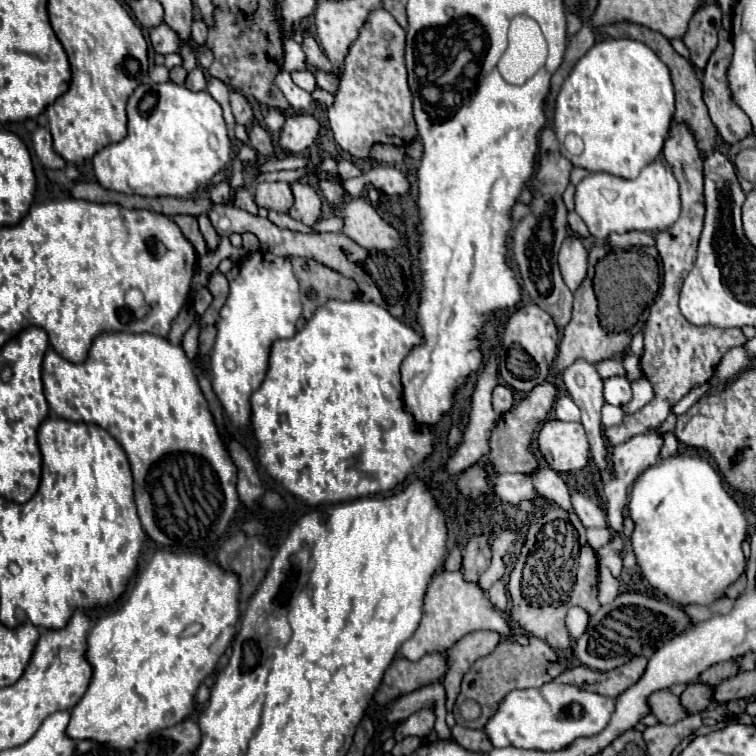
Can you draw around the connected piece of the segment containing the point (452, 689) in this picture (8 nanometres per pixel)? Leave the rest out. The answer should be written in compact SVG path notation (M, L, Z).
M480 630L480 632L472 632L468 636L464 636L462 640L458 640L448 652L448 672L444 676L444 688L448 694L448 712L452 712L456 698L460 694L460 682L464 678L464 674L468 672L468 668L482 656L488 656L488 652L492 652L492 648L496 648L496 644L500 642L500 634L492 632L492 630Z

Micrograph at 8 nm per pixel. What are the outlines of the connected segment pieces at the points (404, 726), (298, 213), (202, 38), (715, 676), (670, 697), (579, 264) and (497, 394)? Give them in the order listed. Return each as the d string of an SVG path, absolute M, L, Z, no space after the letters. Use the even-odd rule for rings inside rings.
M422 708L420 712L408 716L404 722L396 726L396 738L404 740L406 736L428 736L434 730L434 712L430 708Z
M294 182L292 194L294 194L294 206L290 210L290 216L308 226L314 226L320 218L320 198L316 190L310 184Z
M194 20L194 24L191 26L191 38L200 46L206 42L206 36L208 36L208 26L204 24L204 20Z
M728 660L728 662L720 662L720 664L714 664L712 668L704 670L698 678L698 682L704 682L704 684L720 684L732 676L736 676L740 672L740 662L738 660Z
M660 690L652 694L648 702L652 706L652 714L660 720L660 724L676 724L678 720L688 716L680 698L674 696L670 690Z
M572 234L564 240L560 254L558 254L558 264L560 264L560 272L562 272L566 286L572 292L576 292L576 288L586 276L586 266L588 266L588 254L578 236Z
M498 384L492 392L492 406L496 414L504 414L510 406L514 404L514 396L512 390L506 384Z

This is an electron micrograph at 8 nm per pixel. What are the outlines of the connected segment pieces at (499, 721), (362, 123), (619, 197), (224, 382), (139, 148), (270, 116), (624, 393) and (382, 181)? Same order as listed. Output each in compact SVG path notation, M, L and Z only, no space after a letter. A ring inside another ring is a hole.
M550 684L544 688L530 688L530 690L516 690L510 692L496 716L488 720L486 732L494 748L526 748L526 750L562 750L570 746L576 738L582 736L594 736L600 734L606 724L610 722L610 716L614 712L614 700L608 696L600 696L594 692L584 692L582 688L568 686L568 684ZM574 704L574 718L570 714L570 706Z
M378 8L368 16L346 56L336 100L328 108L328 120L334 142L354 158L366 158L376 142L406 144L418 138L404 64L404 38L400 24L384 8Z
M662 160L648 164L638 178L626 180L606 172L594 172L576 186L576 212L590 230L590 236L602 240L612 232L624 234L630 230L656 234L670 228L680 216L680 190L672 168Z
M254 252L240 262L240 274L230 282L228 300L220 310L216 324L218 336L210 356L212 388L236 428L250 428L250 396L260 388L268 372L270 348L276 340L286 340L296 334L300 314L298 280L292 274L288 258L272 256L270 252Z
M172 82L140 84L128 98L128 134L118 144L108 144L92 158L92 168L98 184L106 190L138 196L174 196L184 198L196 188L206 186L210 178L222 170L232 156L232 144L226 134L220 104L208 92L192 92L186 86Z
M272 108L272 110L264 116L264 124L266 124L270 130L274 130L274 132L278 132L278 130L284 126L284 120L286 120L286 116L284 116L284 112L278 110L278 108Z
M620 376L608 378L604 382L604 398L612 406L624 406L624 404L628 404L632 400L630 382L626 378L620 378Z
M378 164L370 170L368 182L388 196L404 196L410 190L408 178L394 166Z

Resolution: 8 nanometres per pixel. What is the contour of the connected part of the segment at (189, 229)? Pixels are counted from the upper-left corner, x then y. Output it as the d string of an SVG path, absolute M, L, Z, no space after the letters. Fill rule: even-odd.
M176 214L172 216L172 220L182 228L182 232L186 234L186 238L194 244L194 248L198 250L198 254L208 254L212 252L208 248L208 244L204 242L204 238L200 236L200 230L198 230L198 222L196 222L196 216L188 216L188 214Z

